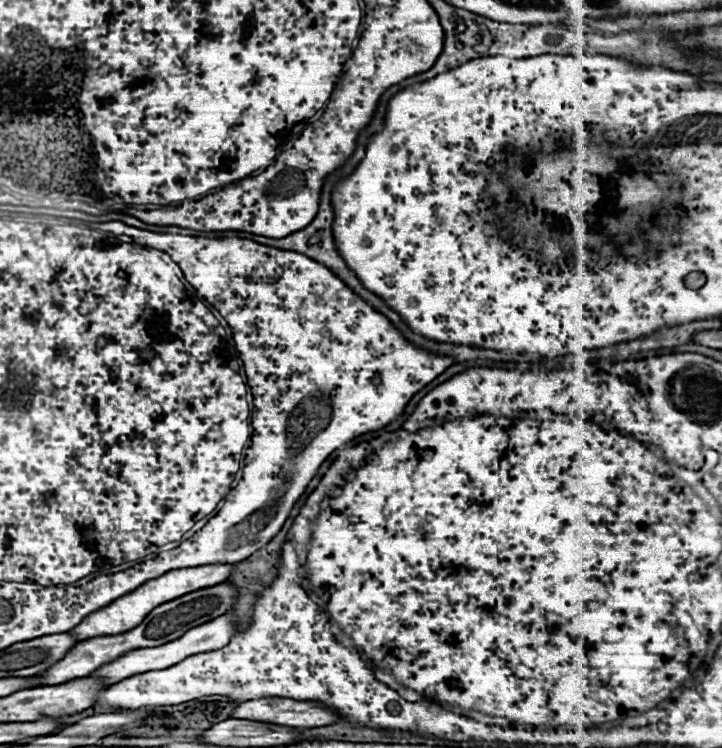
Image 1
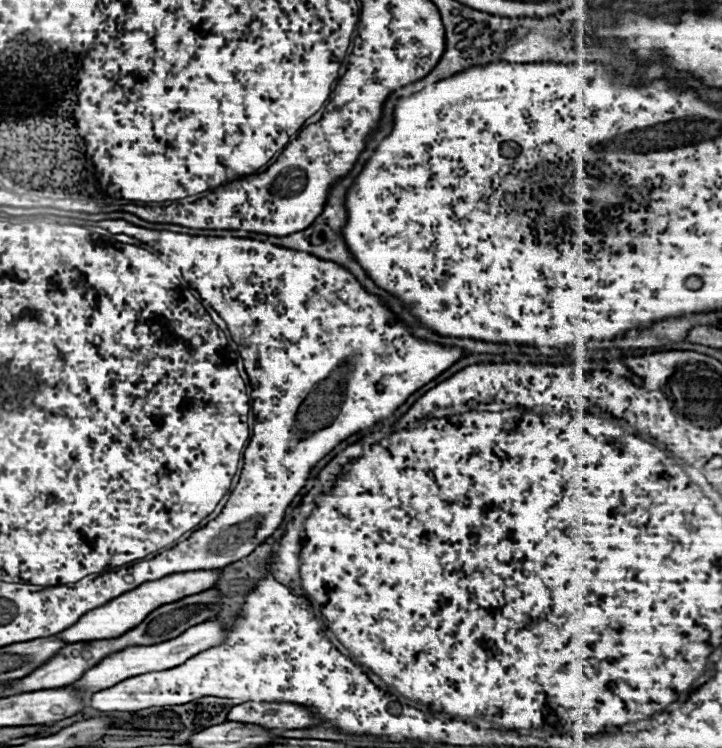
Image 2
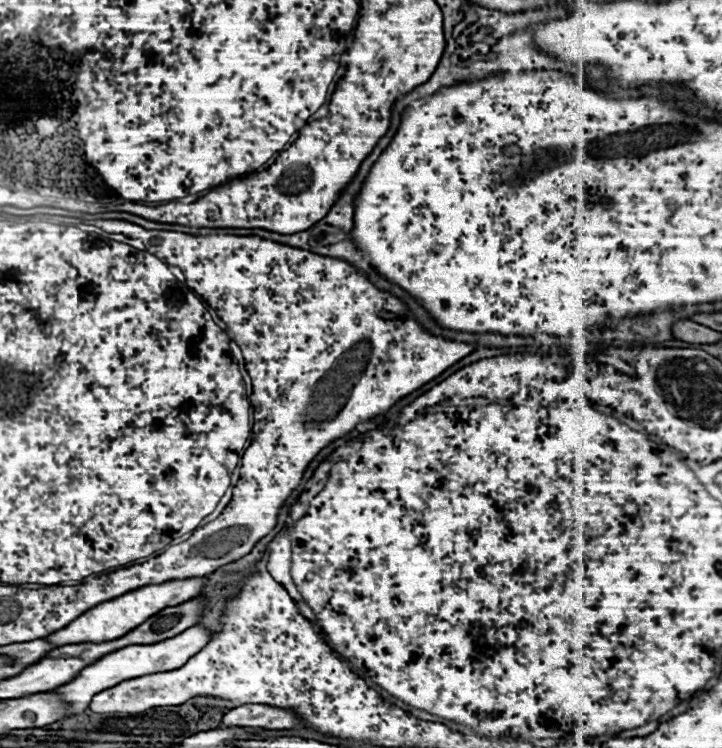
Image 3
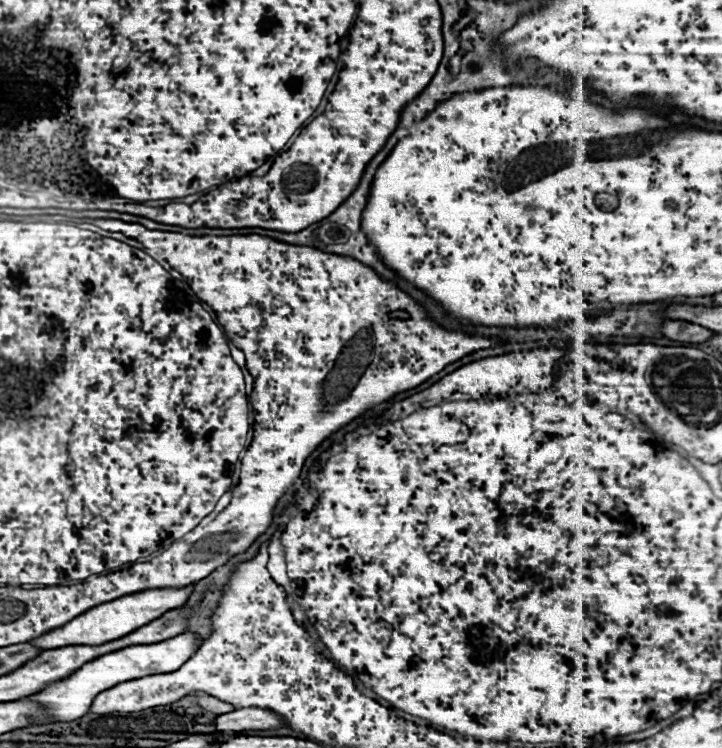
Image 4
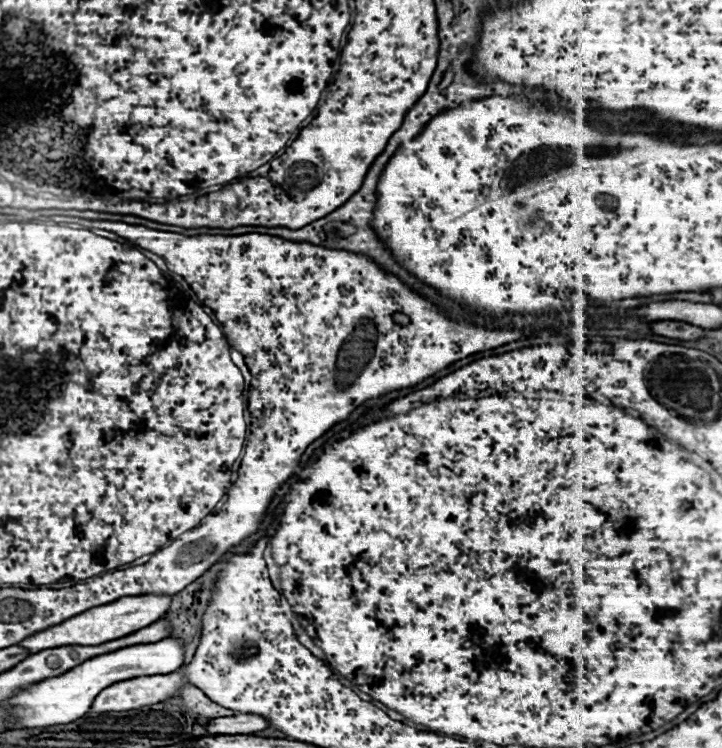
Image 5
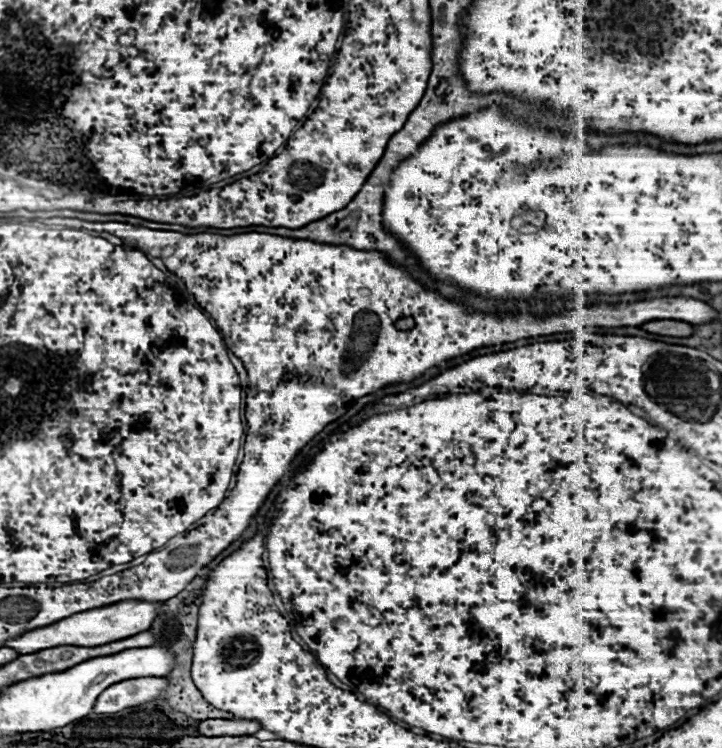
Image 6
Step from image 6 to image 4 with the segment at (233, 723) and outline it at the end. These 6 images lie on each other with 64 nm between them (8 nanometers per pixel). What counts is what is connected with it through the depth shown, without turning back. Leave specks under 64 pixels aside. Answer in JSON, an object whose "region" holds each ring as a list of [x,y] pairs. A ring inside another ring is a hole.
{"region":[[[238,708],[230,714],[216,718],[218,732],[246,732],[246,730],[270,730],[284,726],[280,714],[264,708]]]}

